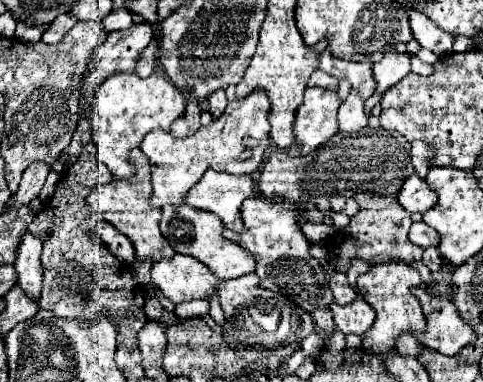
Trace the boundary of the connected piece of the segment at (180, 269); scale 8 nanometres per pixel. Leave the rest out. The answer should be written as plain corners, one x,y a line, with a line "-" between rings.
176,254
174,258
168,258
164,262
158,262
152,266
152,282
162,290
162,294
166,298
170,298
174,304
182,304
182,302
188,302
188,300
206,300
210,302
210,316
214,318
214,322
218,326
224,324
224,310
220,306
220,300
218,300
218,284
220,280
210,272
208,266
204,266
202,262
198,260
192,260
188,256
182,256
182,254

